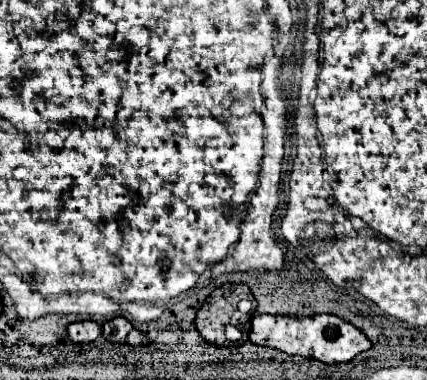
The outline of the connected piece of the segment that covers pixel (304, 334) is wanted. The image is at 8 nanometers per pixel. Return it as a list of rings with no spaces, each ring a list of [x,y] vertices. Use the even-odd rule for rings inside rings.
[[[256,314],[252,318],[250,342],[258,344],[258,346],[278,348],[286,354],[310,356],[310,358],[316,358],[324,364],[350,362],[356,354],[360,354],[372,346],[370,340],[358,328],[354,328],[350,322],[346,322],[334,314],[318,314],[318,316],[304,316],[304,318]]]

